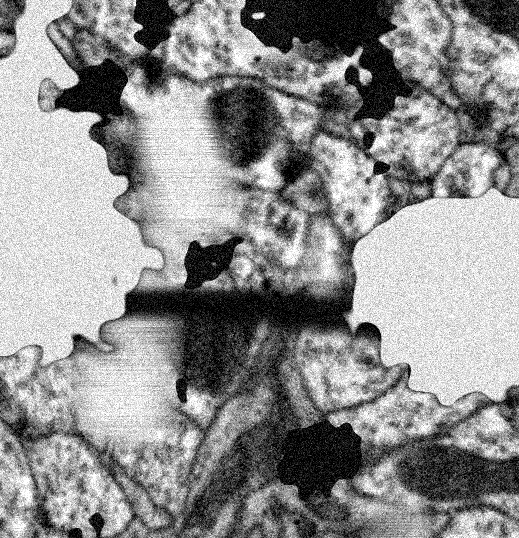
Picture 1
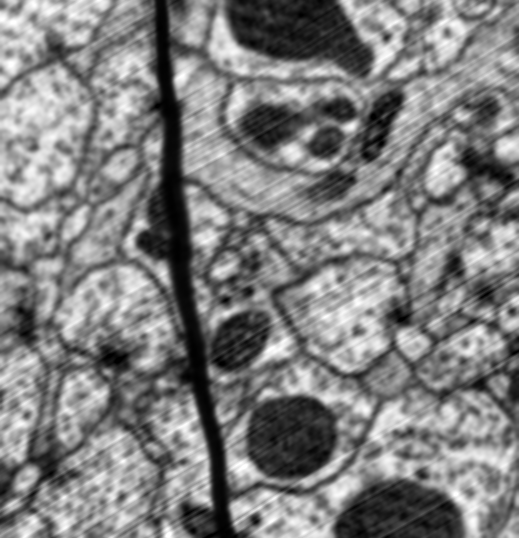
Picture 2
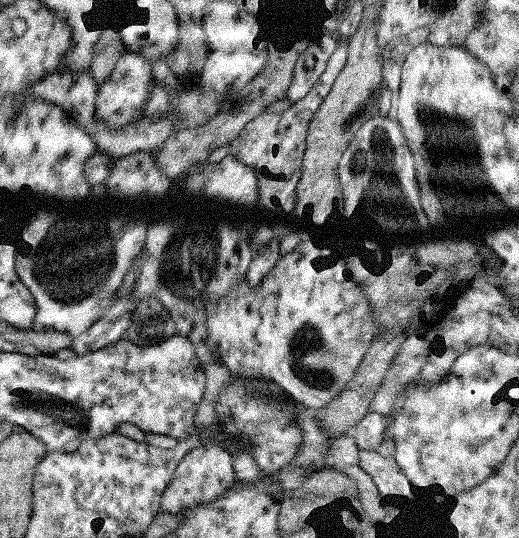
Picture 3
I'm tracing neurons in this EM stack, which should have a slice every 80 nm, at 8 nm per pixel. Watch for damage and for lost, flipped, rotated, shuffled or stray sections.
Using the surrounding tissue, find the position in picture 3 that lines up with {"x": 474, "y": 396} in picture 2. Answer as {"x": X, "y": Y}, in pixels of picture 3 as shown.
{"x": 69, "y": 129}

